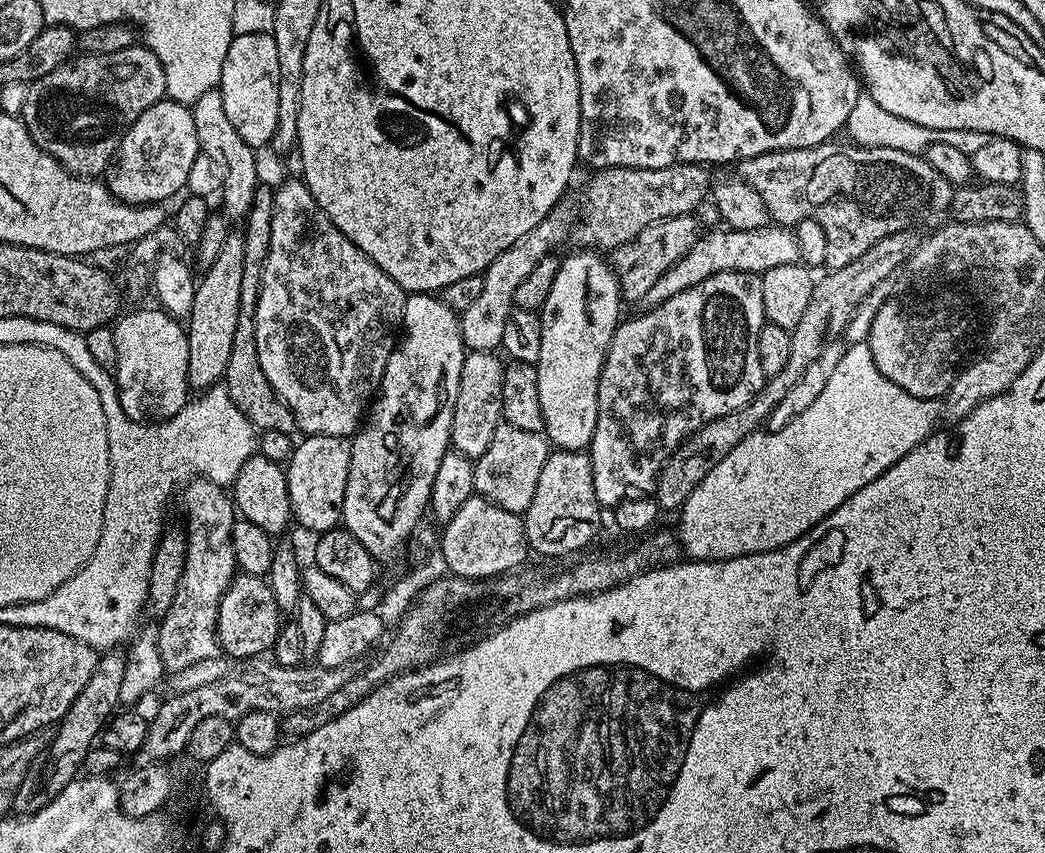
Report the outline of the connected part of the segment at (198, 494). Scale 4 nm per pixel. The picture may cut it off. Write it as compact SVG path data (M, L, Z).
M193 478L188 481L187 484L183 485L182 496L184 492L184 523L182 528L187 533L188 545L186 546L186 562L185 570L182 571L182 578L180 585L178 586L178 594L174 598L174 606L170 606L170 610L165 616L159 621L160 633L155 633L154 639L156 642L156 649L158 654L162 658L164 663L165 673L171 674L174 672L181 672L186 670L190 666L194 666L198 662L206 662L207 660L217 659L218 656L218 641L216 638L216 615L218 614L218 606L220 600L224 596L224 592L232 584L232 577L237 575L238 569L236 566L236 559L234 558L234 546L232 545L232 528L236 525L238 516L234 511L234 501L227 491L221 485L210 482L203 478Z

